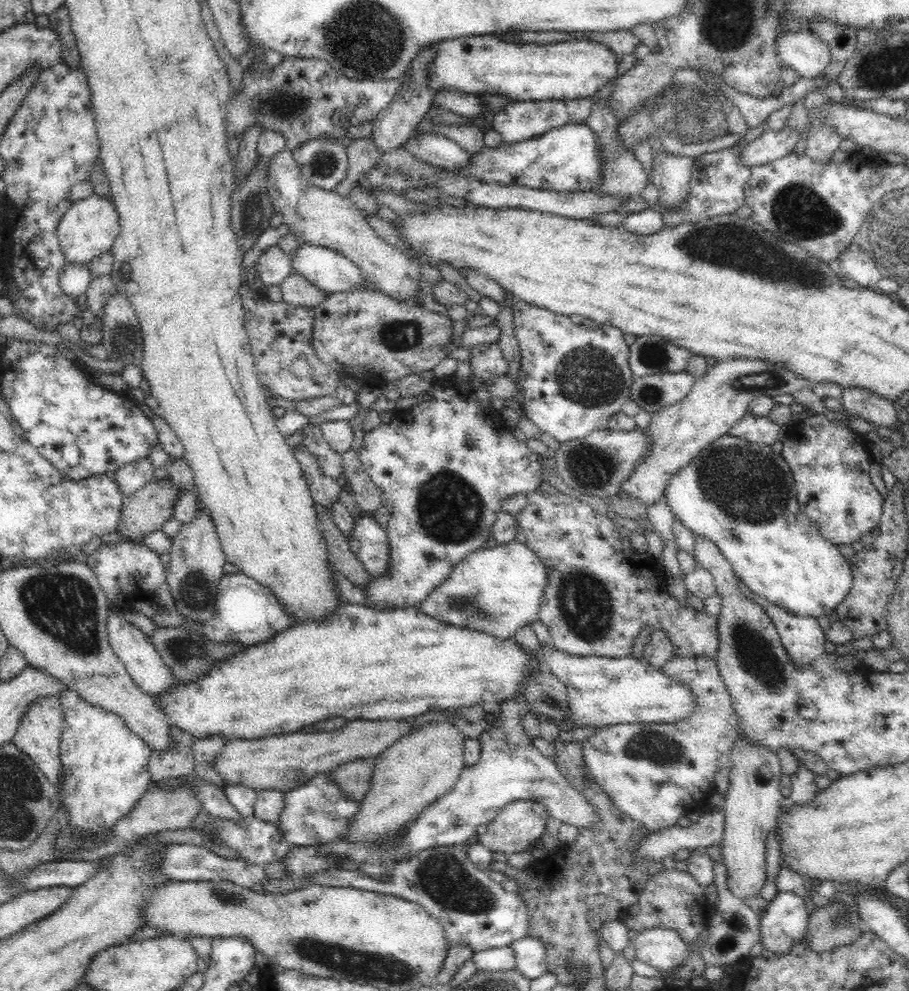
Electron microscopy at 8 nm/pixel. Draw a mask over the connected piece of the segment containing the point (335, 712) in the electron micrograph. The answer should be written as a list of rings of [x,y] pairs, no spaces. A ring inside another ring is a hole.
[[[340,604],[336,610],[321,619],[310,619],[299,622],[296,626],[291,626],[266,642],[250,645],[242,652],[236,652],[234,656],[230,656],[228,660],[220,662],[206,672],[204,678],[190,682],[190,684],[179,683],[174,690],[170,690],[168,694],[160,696],[157,704],[164,709],[164,713],[170,719],[170,723],[178,726],[188,734],[192,734],[195,739],[206,738],[206,736],[214,736],[214,734],[222,734],[224,742],[236,740],[236,738],[264,738],[273,736],[274,734],[288,734],[298,732],[301,726],[314,724],[321,720],[330,718],[343,718],[346,721],[352,720],[405,720],[413,716],[420,716],[424,712],[436,712],[440,710],[454,710],[456,708],[470,708],[470,706],[484,706],[485,708],[496,708],[502,702],[516,698],[516,696],[524,696],[524,684],[526,680],[538,672],[545,670],[544,666],[540,666],[538,659],[538,650],[526,651],[514,637],[498,638],[484,631],[465,629],[459,626],[447,625],[435,618],[430,618],[427,614],[420,611],[419,606],[394,610],[394,611],[374,611],[366,606],[358,604]]]

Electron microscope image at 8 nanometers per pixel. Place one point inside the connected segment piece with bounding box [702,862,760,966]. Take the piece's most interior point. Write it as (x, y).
(733, 929)

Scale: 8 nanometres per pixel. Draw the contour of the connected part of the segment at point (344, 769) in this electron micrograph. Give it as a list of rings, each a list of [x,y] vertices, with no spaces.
[[[376,757],[357,758],[342,763],[333,769],[334,779],[346,795],[362,803],[372,786],[372,776],[376,768]]]

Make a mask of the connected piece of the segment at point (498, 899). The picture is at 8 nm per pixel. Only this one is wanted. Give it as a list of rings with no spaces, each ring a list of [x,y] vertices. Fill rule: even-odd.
[[[435,846],[418,852],[416,856],[409,857],[399,863],[395,863],[385,877],[373,877],[360,869],[332,870],[312,876],[306,885],[319,884],[324,886],[352,887],[360,890],[388,894],[396,898],[404,898],[408,902],[420,905],[429,912],[432,918],[444,929],[446,949],[452,949],[461,945],[470,947],[472,953],[501,948],[516,942],[518,939],[531,937],[530,917],[526,901],[518,893],[506,891],[502,885],[492,877],[490,871],[478,868],[465,853],[463,846]]]

